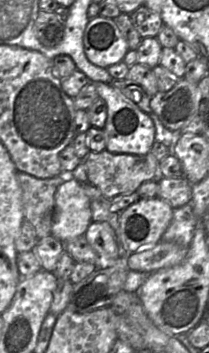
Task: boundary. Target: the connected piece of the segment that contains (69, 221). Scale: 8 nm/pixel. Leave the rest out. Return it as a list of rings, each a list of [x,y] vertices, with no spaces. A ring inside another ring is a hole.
[[[66,176],[55,193],[51,235],[61,242],[84,235],[92,222],[90,199],[83,184]]]

